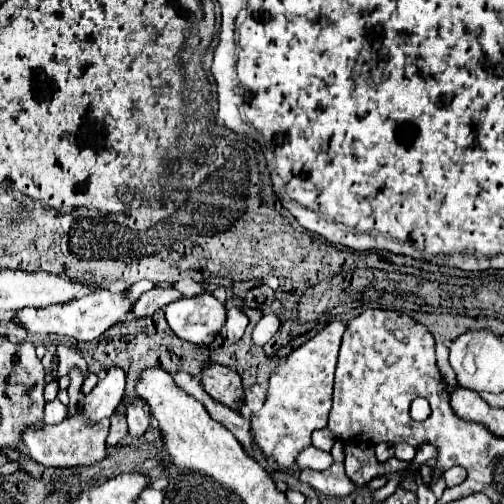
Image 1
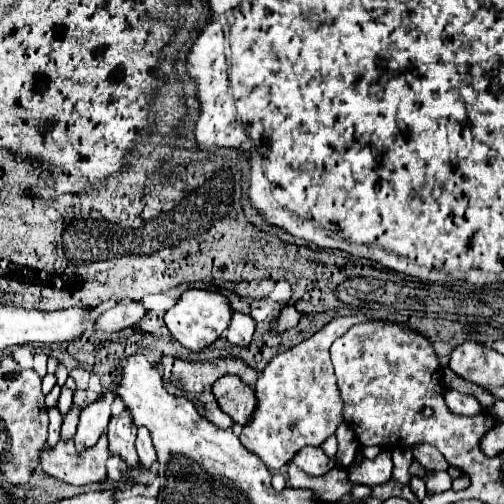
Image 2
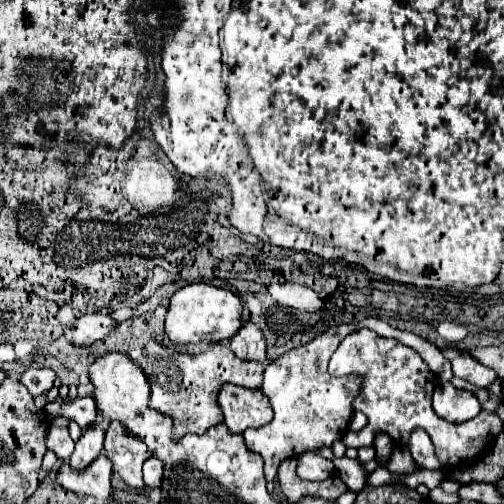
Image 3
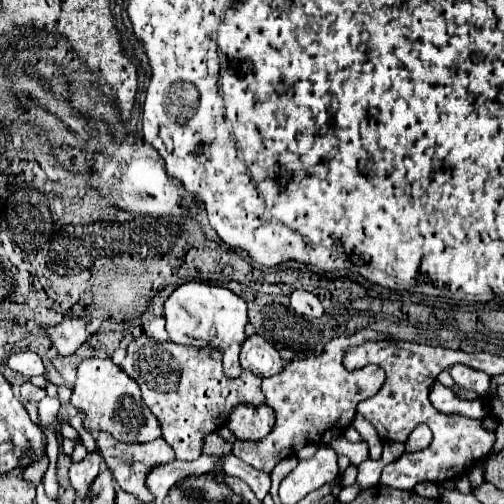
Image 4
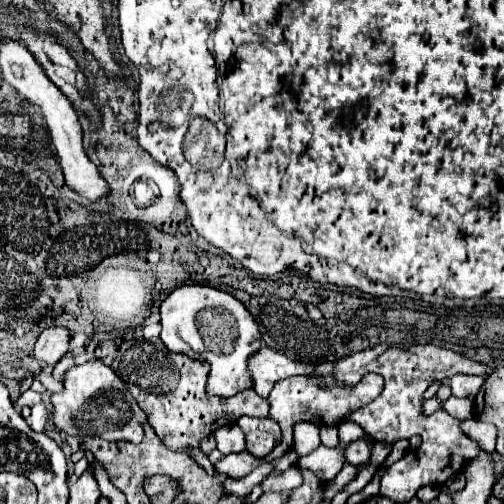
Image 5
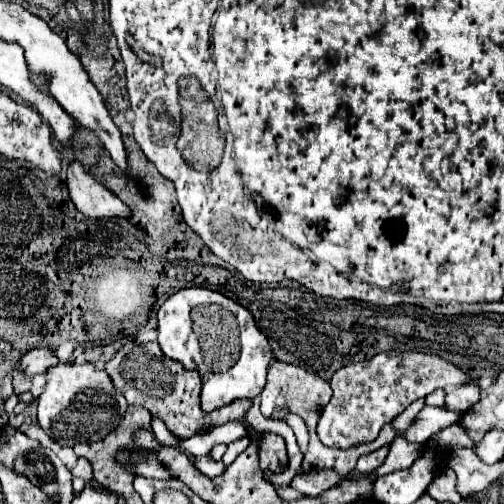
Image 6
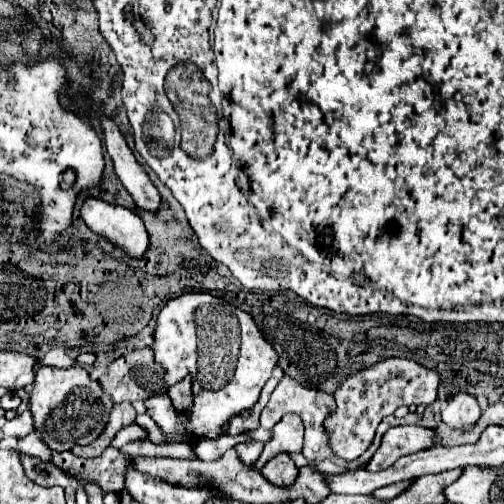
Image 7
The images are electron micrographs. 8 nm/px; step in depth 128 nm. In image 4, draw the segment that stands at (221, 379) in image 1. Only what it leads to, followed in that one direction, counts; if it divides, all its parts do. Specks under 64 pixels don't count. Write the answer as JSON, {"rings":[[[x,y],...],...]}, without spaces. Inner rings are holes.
{"rings":[[[242,404],[230,414],[228,428],[236,434],[238,440],[256,442],[256,440],[268,436],[268,432],[272,432],[274,422],[276,422],[276,418],[274,418],[274,412],[270,406]]]}

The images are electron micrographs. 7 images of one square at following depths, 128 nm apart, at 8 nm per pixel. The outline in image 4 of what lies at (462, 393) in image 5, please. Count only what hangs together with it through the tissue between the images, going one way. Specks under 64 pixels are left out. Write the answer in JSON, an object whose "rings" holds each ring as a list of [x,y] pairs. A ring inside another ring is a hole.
{"rings":[[[456,364],[450,368],[450,376],[454,380],[454,384],[458,384],[464,390],[474,390],[480,396],[486,396],[488,388],[490,388],[490,376],[472,368],[466,368],[462,364]]]}

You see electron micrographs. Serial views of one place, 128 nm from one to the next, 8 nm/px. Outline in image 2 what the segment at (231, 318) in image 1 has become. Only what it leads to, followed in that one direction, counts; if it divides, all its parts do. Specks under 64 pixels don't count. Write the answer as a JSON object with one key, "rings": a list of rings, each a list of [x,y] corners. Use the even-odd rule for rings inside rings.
{"rings":[[[234,312],[230,328],[228,328],[228,342],[240,348],[248,348],[252,342],[254,330],[256,330],[256,322],[250,316]]]}

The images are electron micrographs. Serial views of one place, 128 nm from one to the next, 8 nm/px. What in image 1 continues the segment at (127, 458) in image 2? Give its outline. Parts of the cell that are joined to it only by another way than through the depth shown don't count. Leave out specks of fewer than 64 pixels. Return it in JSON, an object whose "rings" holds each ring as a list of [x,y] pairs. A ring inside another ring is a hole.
{"rings":[[[120,406],[114,414],[112,414],[112,426],[110,426],[110,434],[108,434],[108,446],[116,446],[120,444],[126,434],[128,434],[128,424],[126,424],[126,410],[124,406]]]}

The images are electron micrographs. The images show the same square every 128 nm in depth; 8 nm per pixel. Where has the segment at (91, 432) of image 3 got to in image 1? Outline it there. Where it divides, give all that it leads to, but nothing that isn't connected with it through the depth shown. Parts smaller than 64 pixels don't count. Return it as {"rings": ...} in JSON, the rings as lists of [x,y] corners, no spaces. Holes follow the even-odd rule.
{"rings":[[[110,368],[106,376],[98,382],[98,386],[86,396],[84,402],[84,418],[86,424],[96,424],[102,418],[110,418],[116,406],[122,402],[126,384],[126,374],[120,368]]]}

